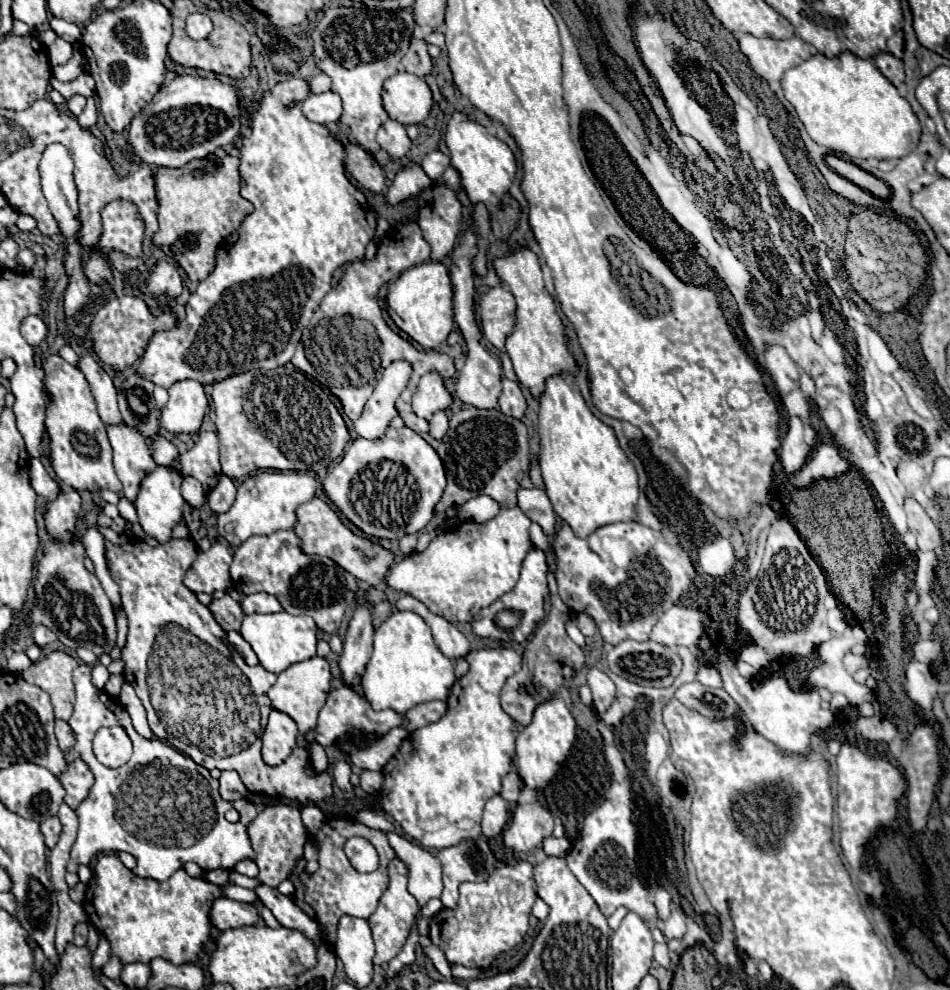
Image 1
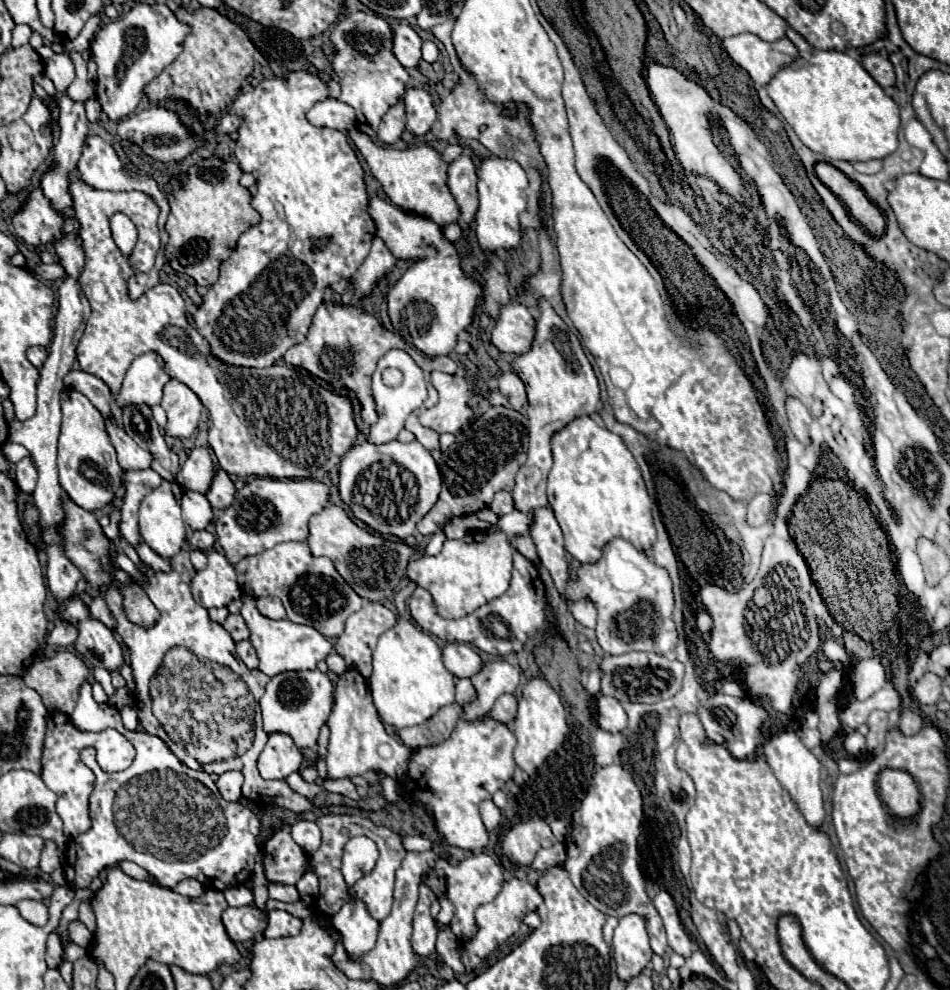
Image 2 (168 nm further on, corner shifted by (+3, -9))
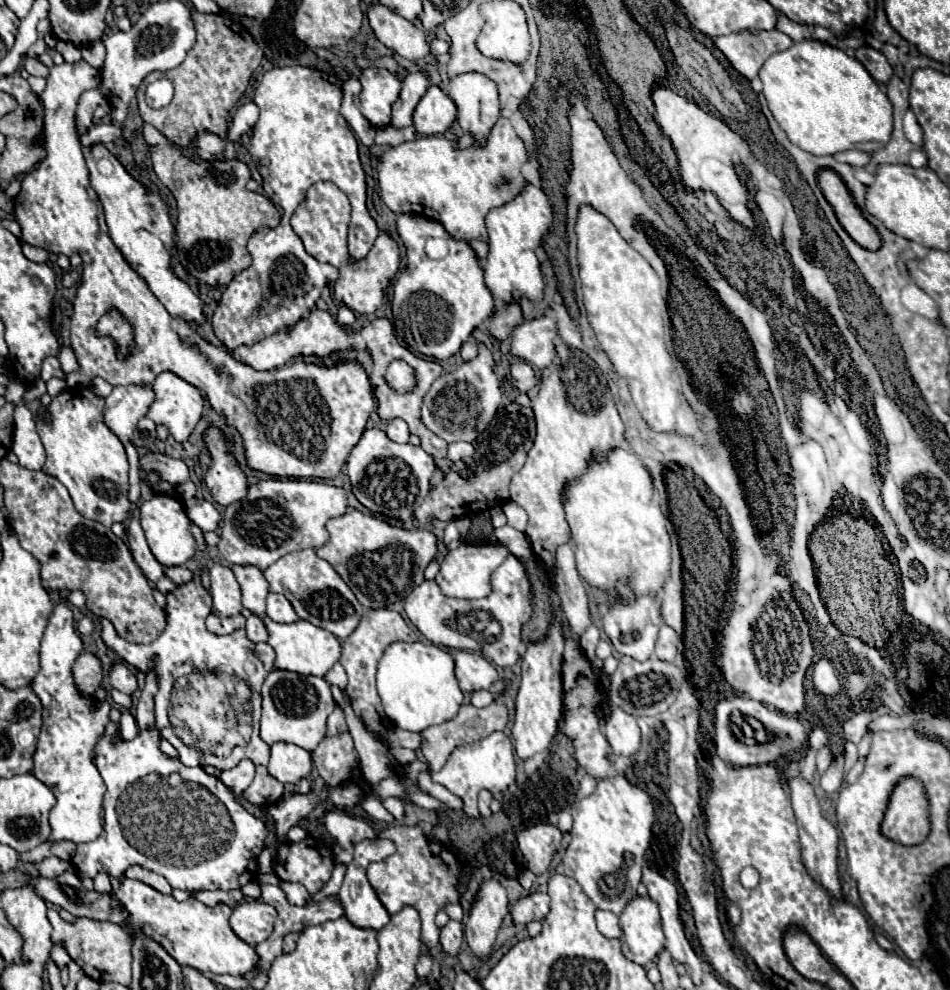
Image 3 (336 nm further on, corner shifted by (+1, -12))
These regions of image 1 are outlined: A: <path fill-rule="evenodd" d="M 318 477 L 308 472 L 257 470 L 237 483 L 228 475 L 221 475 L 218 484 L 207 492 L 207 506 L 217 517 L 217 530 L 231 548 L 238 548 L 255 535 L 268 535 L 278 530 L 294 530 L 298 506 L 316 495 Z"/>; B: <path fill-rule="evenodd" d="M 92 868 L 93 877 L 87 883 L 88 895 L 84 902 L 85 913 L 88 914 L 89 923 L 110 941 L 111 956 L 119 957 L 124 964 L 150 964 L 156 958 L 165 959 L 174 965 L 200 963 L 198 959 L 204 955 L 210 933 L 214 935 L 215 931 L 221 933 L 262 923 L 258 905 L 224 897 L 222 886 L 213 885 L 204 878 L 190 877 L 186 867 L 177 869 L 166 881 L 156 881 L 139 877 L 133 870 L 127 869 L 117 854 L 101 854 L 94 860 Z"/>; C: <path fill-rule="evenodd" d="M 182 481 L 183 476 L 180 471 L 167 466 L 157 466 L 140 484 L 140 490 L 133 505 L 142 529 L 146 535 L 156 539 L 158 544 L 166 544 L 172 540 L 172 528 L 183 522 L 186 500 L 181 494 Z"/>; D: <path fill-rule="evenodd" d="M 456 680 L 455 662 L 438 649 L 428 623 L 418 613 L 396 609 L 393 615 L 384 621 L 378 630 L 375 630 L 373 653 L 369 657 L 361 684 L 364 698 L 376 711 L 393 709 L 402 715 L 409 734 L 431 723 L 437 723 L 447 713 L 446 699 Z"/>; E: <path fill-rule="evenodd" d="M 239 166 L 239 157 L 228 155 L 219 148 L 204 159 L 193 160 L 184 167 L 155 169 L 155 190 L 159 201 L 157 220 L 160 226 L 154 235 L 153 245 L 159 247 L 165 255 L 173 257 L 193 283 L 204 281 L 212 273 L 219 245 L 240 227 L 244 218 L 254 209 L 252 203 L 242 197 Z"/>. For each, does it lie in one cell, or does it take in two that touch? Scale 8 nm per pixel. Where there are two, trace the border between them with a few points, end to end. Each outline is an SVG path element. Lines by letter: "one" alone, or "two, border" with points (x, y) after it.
A: two, border (238, 483), (235, 499), (224, 512), (218, 514)
B: two, border (222, 896), (211, 905), (209, 917), (214, 931)
C: one
D: two, border (445, 700), (435, 699), (421, 702), (410, 708), (403, 716)
E: one

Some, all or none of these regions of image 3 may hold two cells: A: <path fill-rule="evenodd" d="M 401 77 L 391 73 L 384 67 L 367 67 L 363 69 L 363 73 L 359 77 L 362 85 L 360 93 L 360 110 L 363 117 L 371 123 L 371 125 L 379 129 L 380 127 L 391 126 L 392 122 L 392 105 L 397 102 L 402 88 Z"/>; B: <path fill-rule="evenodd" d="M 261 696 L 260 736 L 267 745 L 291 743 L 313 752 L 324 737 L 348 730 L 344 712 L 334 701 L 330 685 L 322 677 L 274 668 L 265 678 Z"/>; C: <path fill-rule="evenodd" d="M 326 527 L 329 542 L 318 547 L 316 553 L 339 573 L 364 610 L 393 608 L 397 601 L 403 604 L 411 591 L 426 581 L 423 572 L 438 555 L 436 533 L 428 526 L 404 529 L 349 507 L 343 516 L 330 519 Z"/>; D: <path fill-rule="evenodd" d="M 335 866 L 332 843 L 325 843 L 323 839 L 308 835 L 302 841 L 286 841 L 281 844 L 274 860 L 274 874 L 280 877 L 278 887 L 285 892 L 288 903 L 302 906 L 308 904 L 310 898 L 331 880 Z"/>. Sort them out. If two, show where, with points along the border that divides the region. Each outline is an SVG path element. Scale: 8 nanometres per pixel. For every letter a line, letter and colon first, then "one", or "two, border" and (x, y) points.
A: one
B: two, border (336, 704), (326, 721), (326, 735)
C: one
D: two, border (280, 880), (299, 882), (306, 889), (310, 897)

